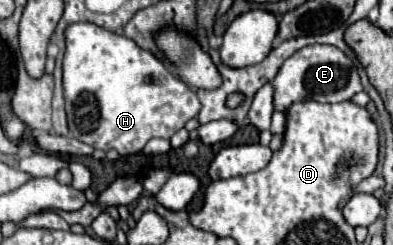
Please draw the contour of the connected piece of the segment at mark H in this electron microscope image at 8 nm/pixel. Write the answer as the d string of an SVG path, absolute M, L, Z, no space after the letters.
M74 23L66 29L66 51L62 67L70 137L84 141L96 149L108 151L110 147L114 147L120 155L140 153L148 139L170 139L186 125L188 119L196 117L200 111L198 95L186 83L174 77L152 51L146 51L138 47L132 39L116 35L94 23Z

